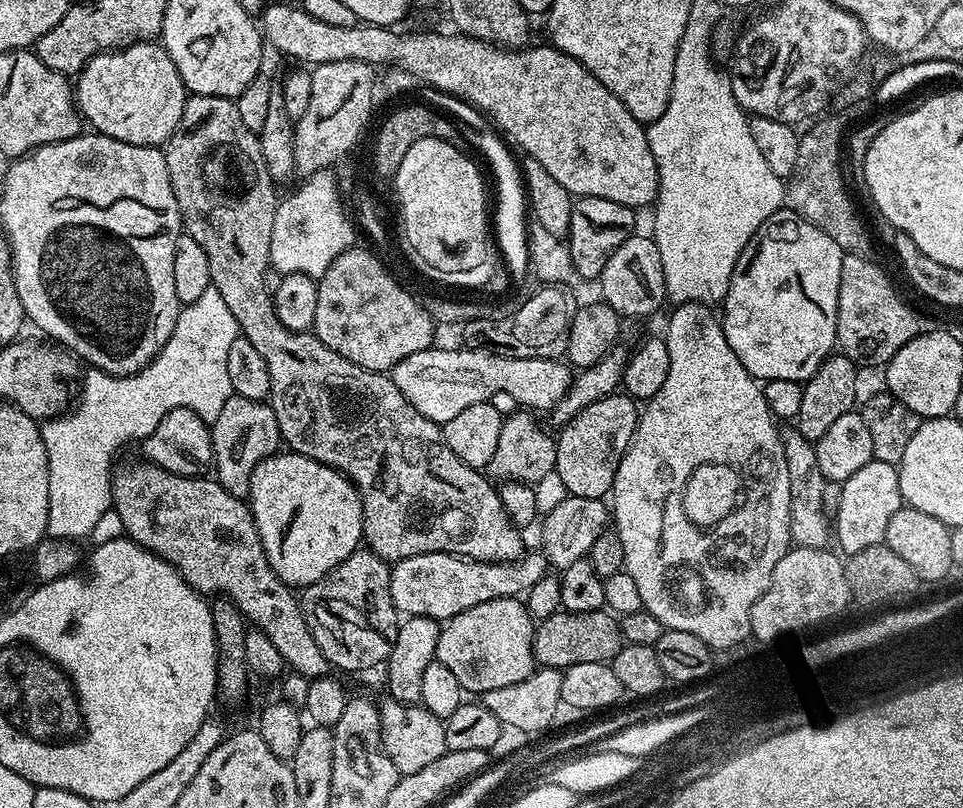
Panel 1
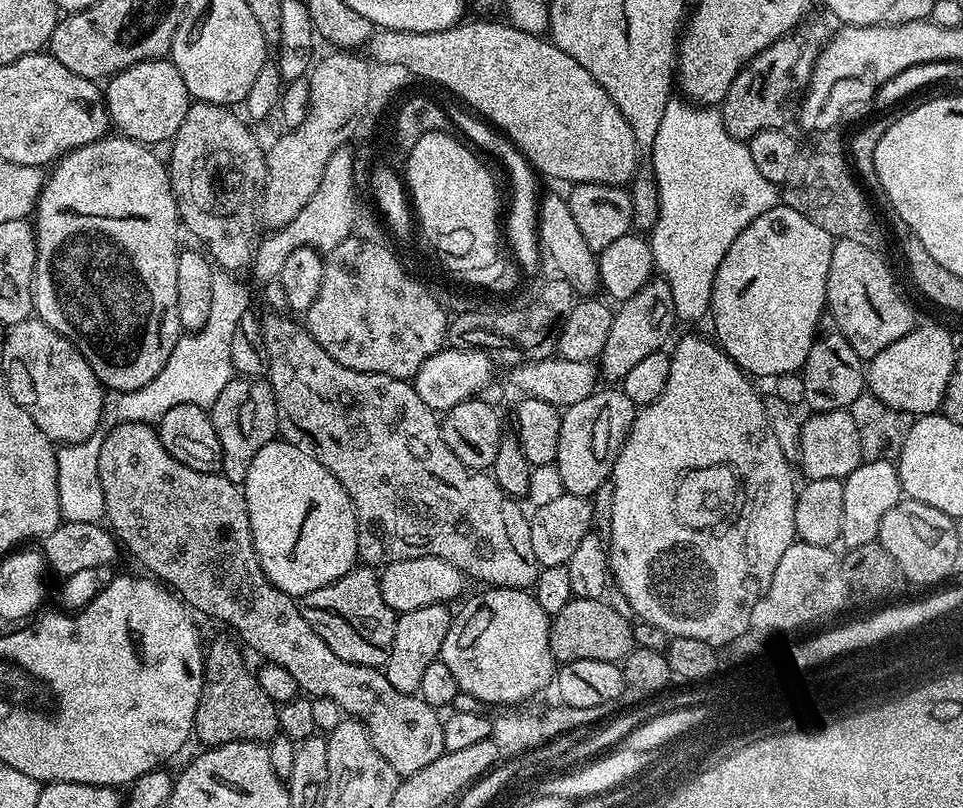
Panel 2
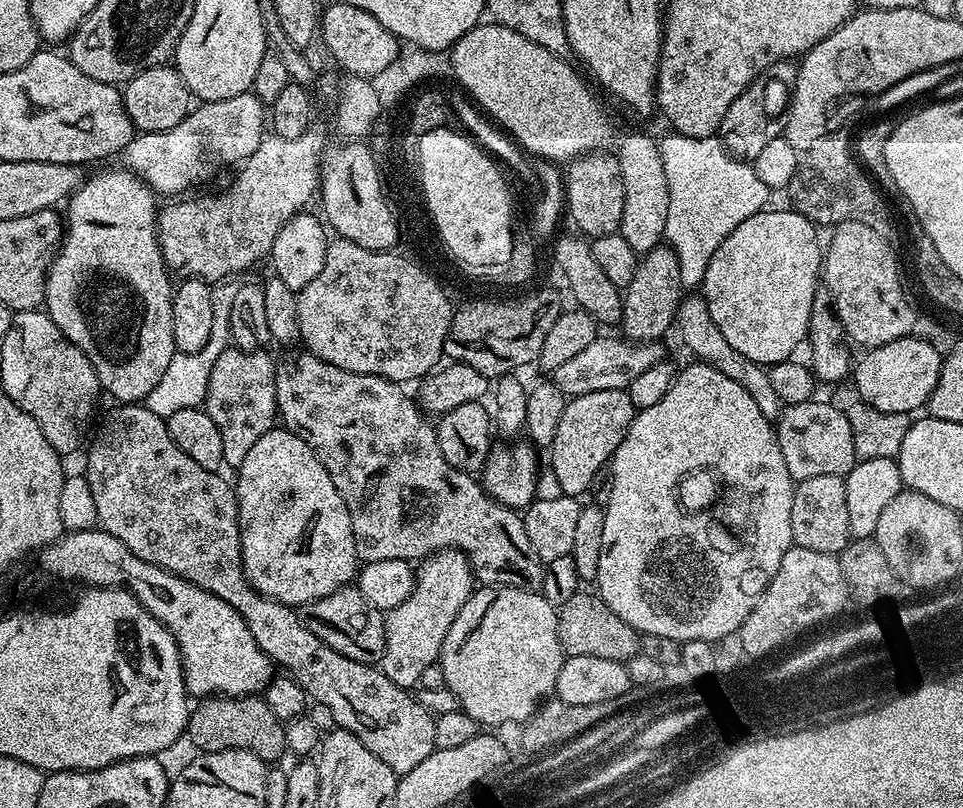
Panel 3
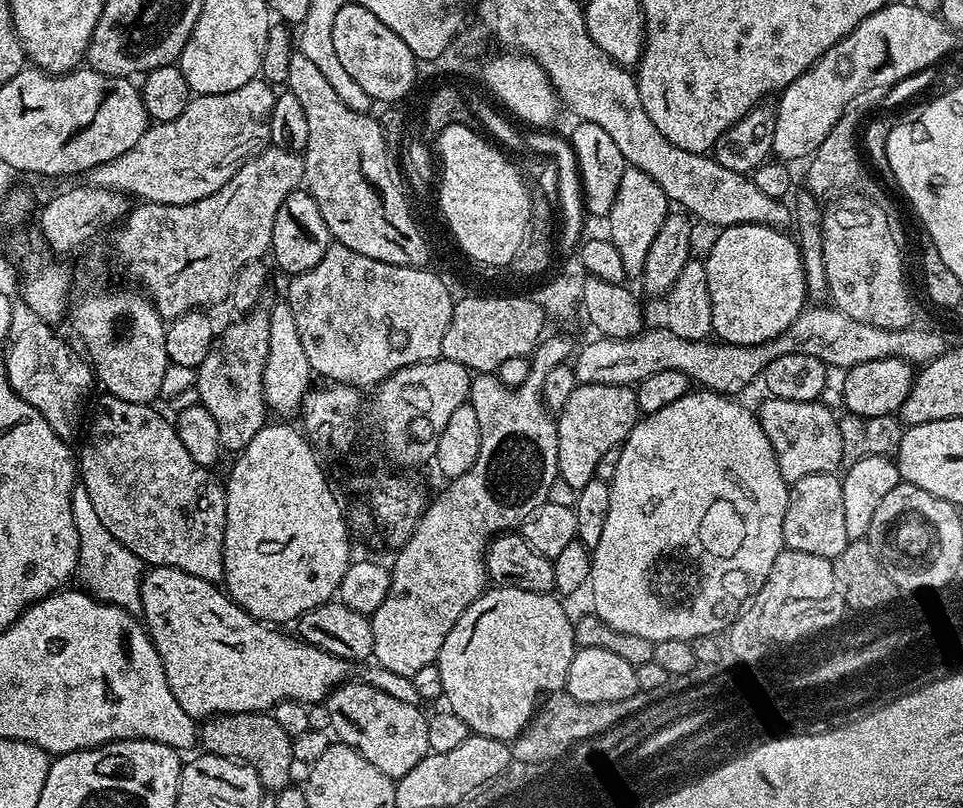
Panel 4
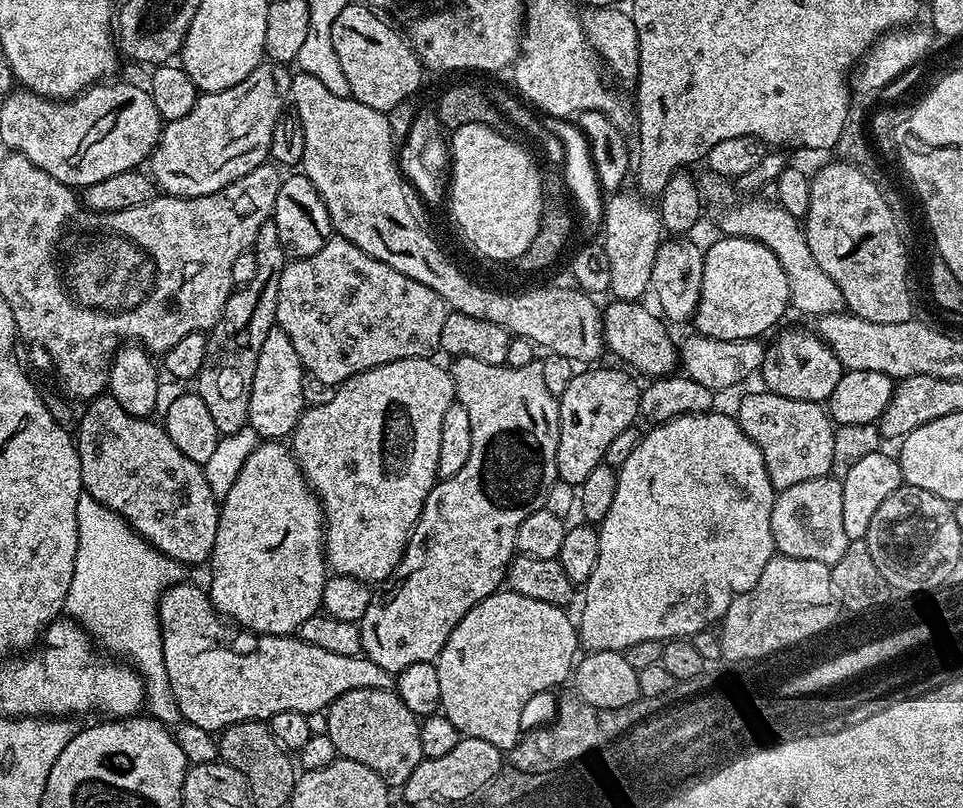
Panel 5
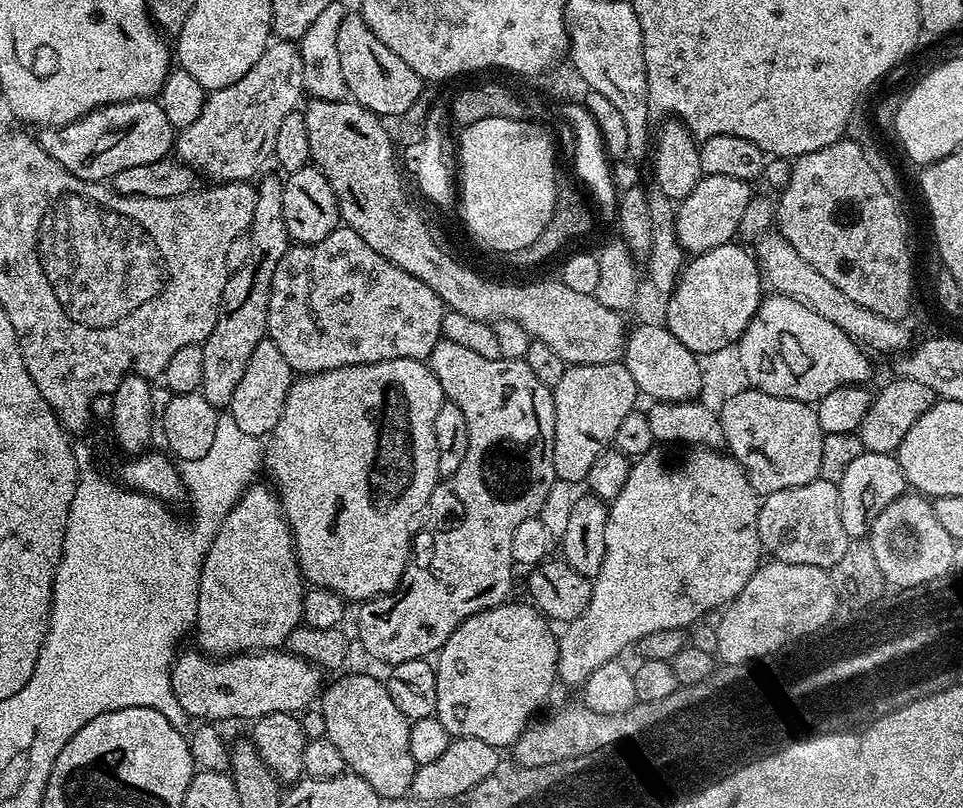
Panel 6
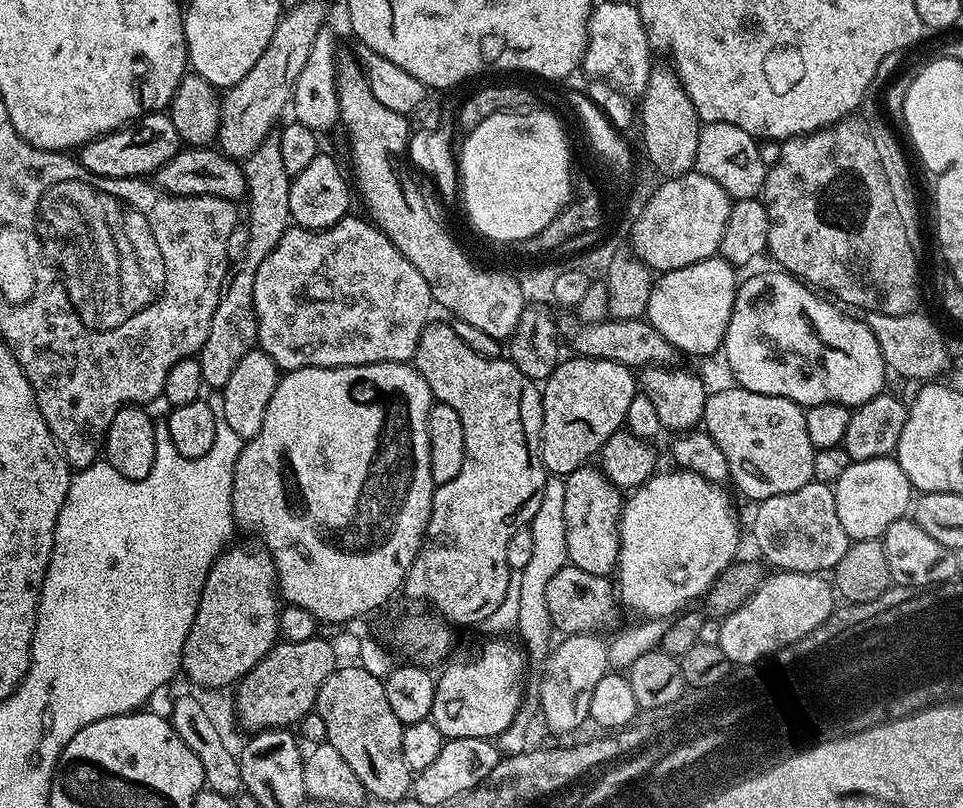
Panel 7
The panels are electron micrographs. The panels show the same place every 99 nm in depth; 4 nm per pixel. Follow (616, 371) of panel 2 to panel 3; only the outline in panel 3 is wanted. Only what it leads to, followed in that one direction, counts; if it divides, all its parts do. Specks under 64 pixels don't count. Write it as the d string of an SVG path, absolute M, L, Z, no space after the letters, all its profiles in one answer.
M659 244L639 257L634 278L623 289L623 335L633 342L656 342L668 328L673 327L676 312L684 296L678 256L667 244Z

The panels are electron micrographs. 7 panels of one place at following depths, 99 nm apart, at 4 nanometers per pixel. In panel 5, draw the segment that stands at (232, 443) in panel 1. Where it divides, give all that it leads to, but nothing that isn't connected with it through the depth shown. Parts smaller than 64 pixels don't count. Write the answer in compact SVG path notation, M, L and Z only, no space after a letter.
M269 222L258 230L258 238L254 245L258 258L258 271L254 278L246 285L237 287L230 294L226 306L222 310L222 318L207 333L208 345L206 346L206 359L202 362L202 370L194 381L194 390L206 402L210 415L214 418L214 426L222 434L236 432L248 423L248 398L250 386L254 378L254 366L258 366L258 350L262 350L262 342L266 342L266 334L276 327L276 307L278 306L278 278L282 278L282 270L286 263L286 253L282 242L278 238L275 224Z

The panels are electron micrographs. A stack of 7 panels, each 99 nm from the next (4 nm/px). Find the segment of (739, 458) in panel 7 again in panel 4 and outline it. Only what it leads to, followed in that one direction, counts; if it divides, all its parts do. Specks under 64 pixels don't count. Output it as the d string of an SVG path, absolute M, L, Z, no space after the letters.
M777 396L765 401L758 408L758 419L766 438L770 438L770 446L774 446L778 470L782 470L782 478L789 486L798 478L806 478L810 474L835 473L836 467L845 463L840 421L837 413L832 413L824 402L798 402Z

